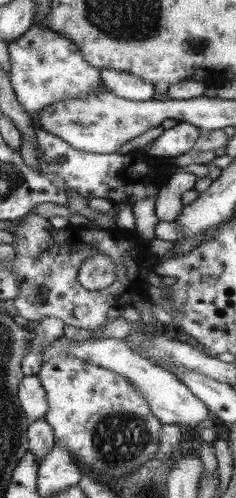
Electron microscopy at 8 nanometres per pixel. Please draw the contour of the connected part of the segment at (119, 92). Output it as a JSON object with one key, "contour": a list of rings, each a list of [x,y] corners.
{"contour":[[[103,69],[100,71],[101,81],[115,96],[130,101],[149,101],[156,94],[154,85],[143,81],[139,77],[115,71],[115,69]]]}

